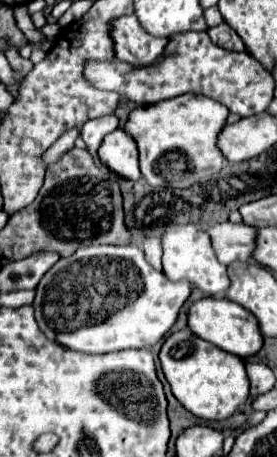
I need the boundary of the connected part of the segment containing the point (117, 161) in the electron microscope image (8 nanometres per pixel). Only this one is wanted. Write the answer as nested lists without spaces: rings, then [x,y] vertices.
[[[117,129],[115,133],[109,133],[109,137],[103,139],[99,147],[99,159],[105,167],[109,167],[113,173],[125,179],[137,181],[141,177],[139,161],[137,161],[137,145],[121,129]]]

